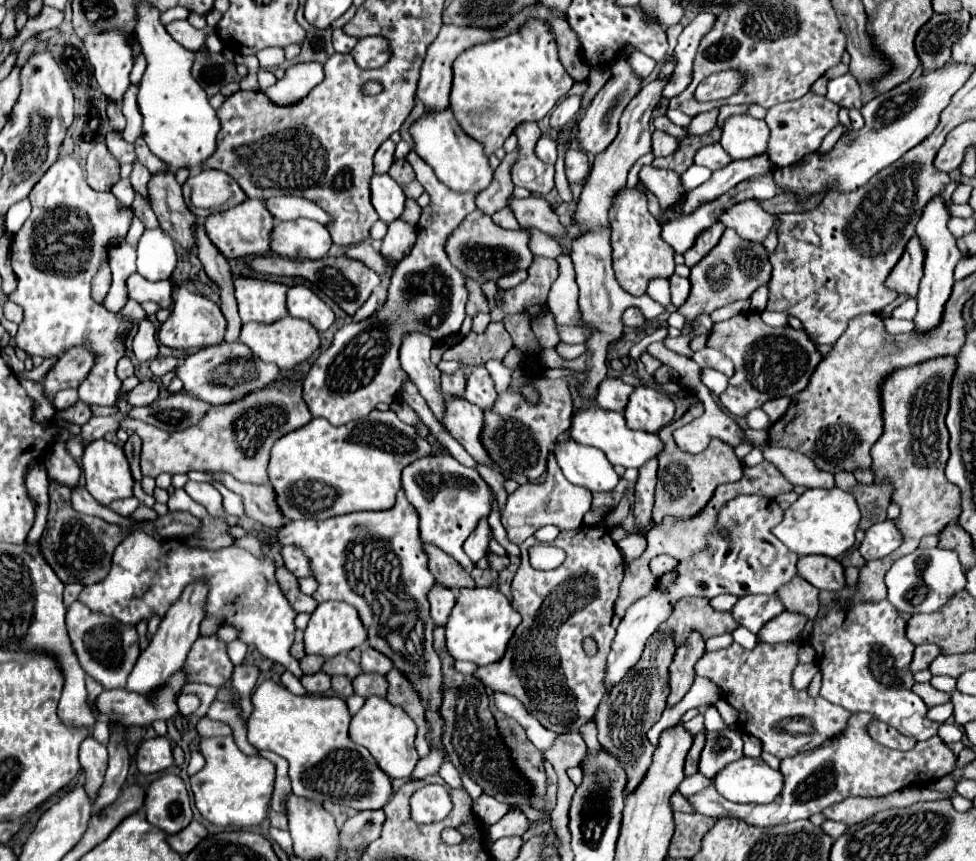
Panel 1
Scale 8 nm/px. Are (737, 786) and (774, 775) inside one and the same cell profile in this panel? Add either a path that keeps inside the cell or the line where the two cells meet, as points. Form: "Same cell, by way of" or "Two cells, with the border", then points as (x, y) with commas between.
Same cell, by way of (759, 783)

